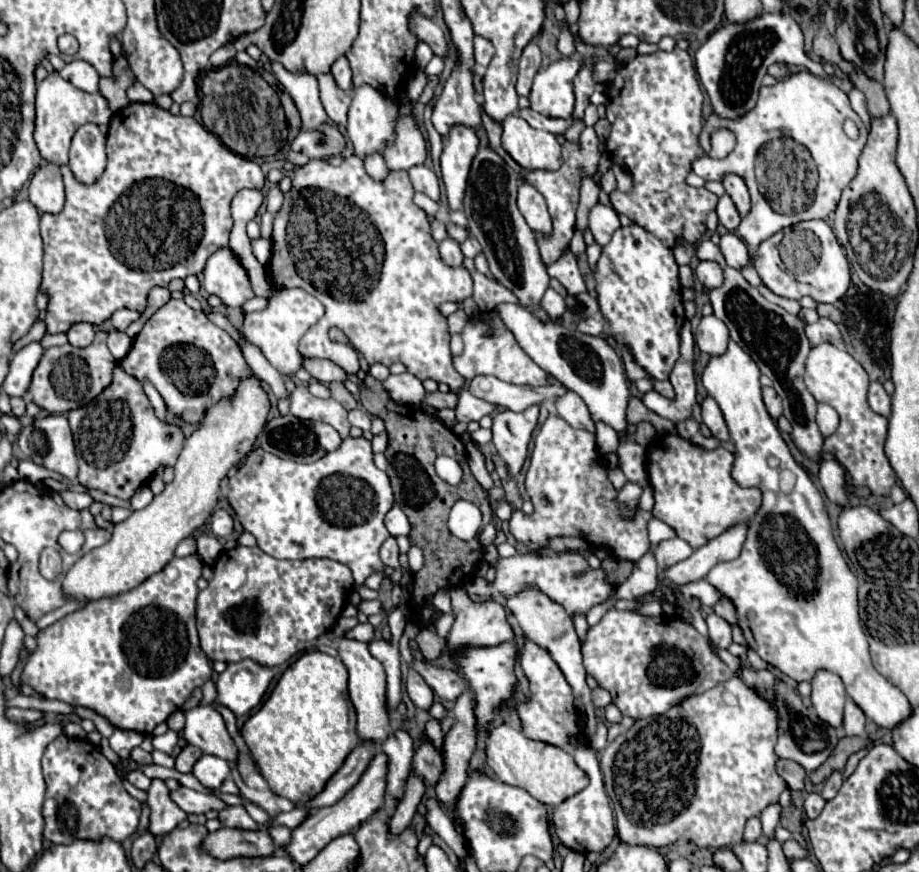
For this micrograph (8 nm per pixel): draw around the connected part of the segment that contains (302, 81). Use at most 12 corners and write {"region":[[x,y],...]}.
{"region":[[273,63],[273,73],[293,97],[303,131],[329,117],[313,75],[295,75]]}

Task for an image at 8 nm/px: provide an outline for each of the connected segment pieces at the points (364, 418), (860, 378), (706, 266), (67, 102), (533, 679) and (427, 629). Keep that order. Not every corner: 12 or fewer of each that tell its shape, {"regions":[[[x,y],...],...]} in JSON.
{"regions":[[[365,409],[349,411],[349,423],[369,431],[371,415]],[[843,347],[807,357],[805,387],[841,417],[825,437],[853,487],[889,497],[887,419],[869,377]],[[701,261],[695,277],[705,289],[723,283],[721,267]],[[59,71],[37,85],[35,143],[43,161],[67,165],[85,123],[109,125],[103,95]],[[527,641],[519,659],[531,697],[522,732],[569,749],[579,735],[571,687]],[[425,625],[417,635],[419,651],[427,661],[441,657],[445,639]]]}

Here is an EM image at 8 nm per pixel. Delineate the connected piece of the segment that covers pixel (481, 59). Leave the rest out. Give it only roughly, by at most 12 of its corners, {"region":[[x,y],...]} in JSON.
{"region":[[475,37],[475,63],[487,67],[493,59],[493,45]]}

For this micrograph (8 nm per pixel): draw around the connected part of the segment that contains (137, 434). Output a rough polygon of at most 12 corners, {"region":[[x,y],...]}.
{"region":[[141,383],[69,411],[77,481],[121,499],[173,467],[181,429]]}

